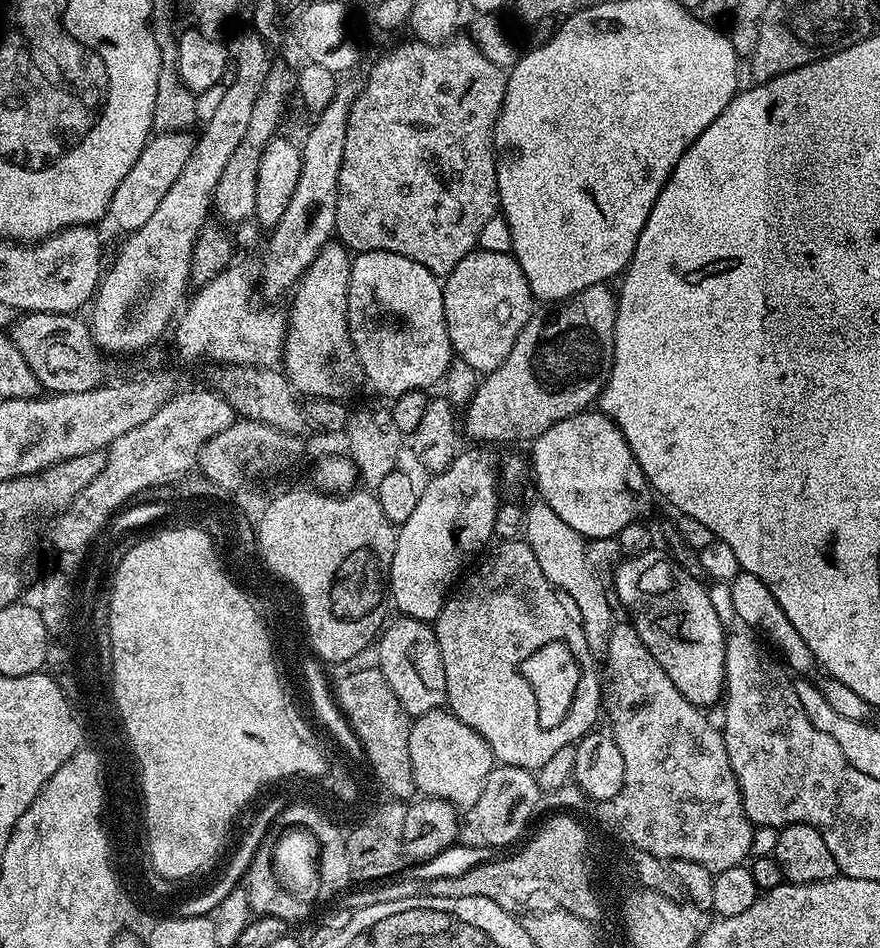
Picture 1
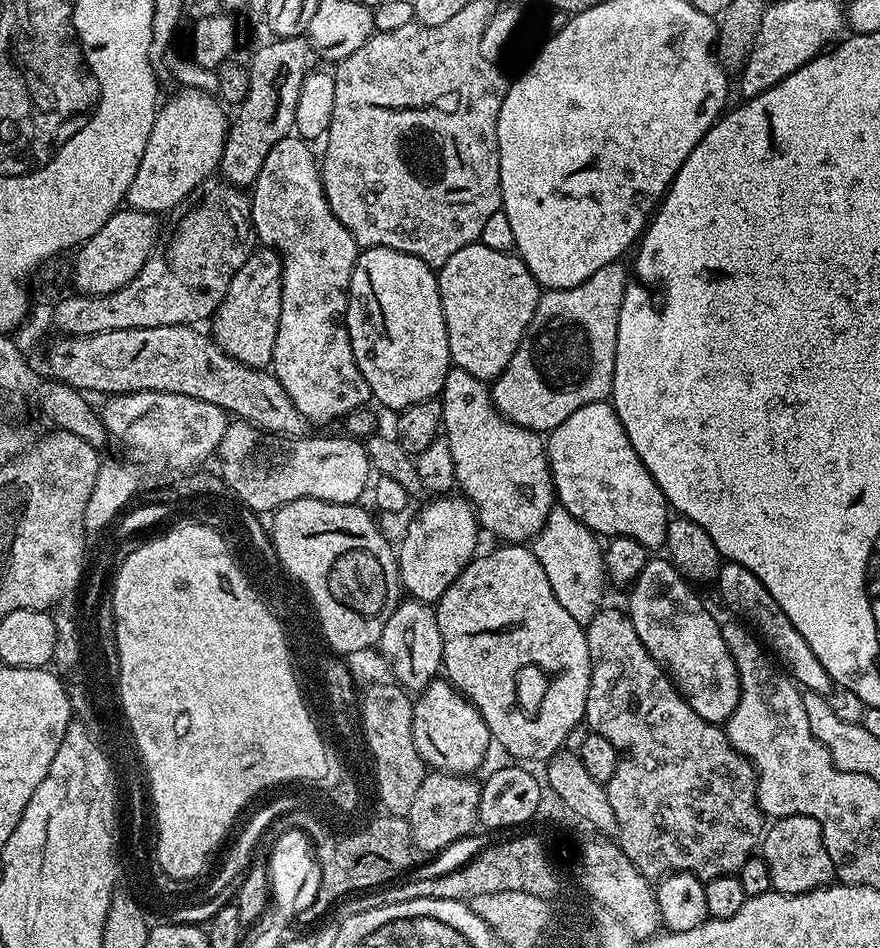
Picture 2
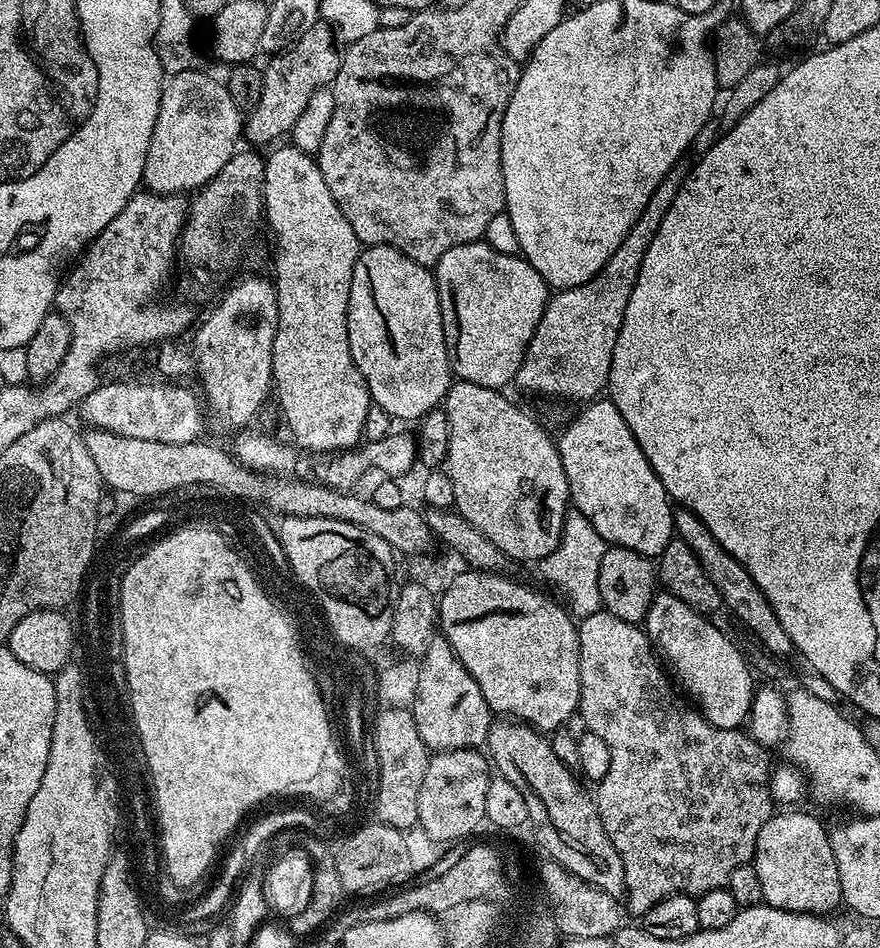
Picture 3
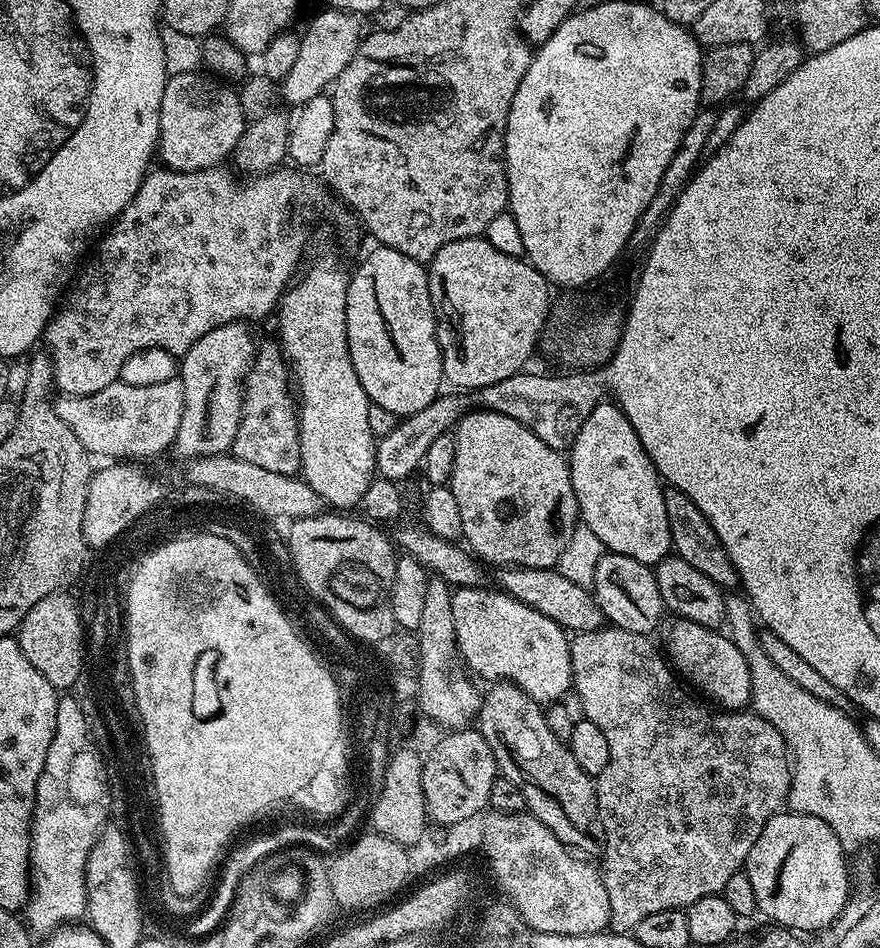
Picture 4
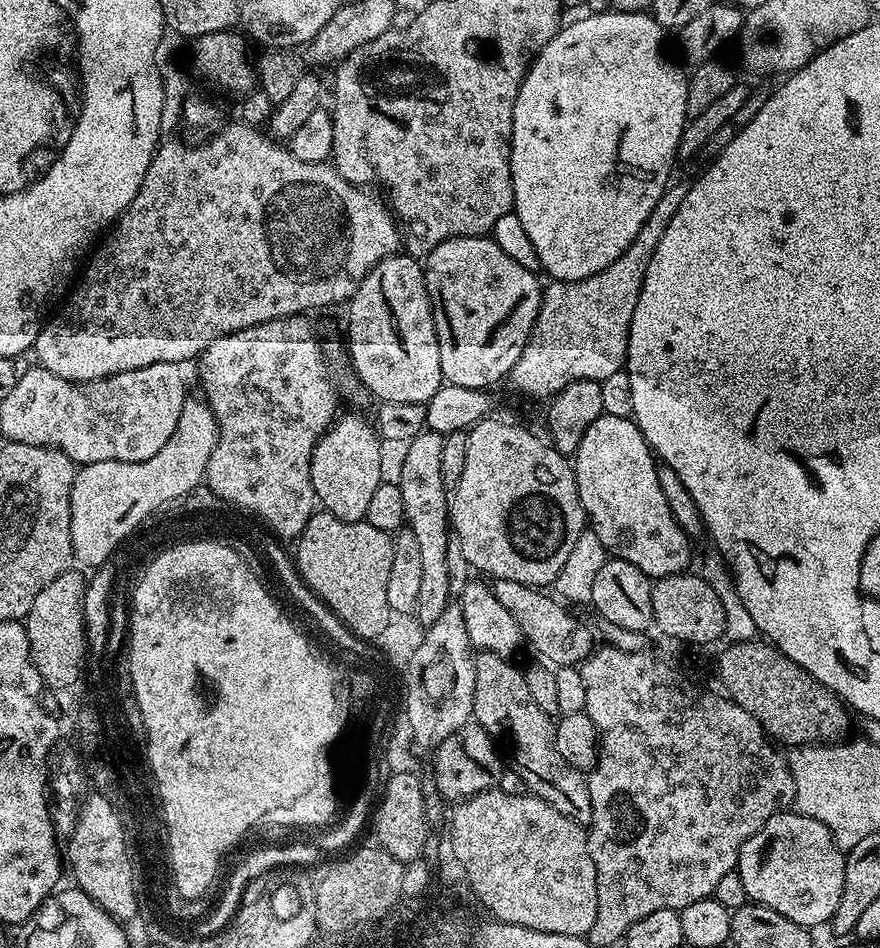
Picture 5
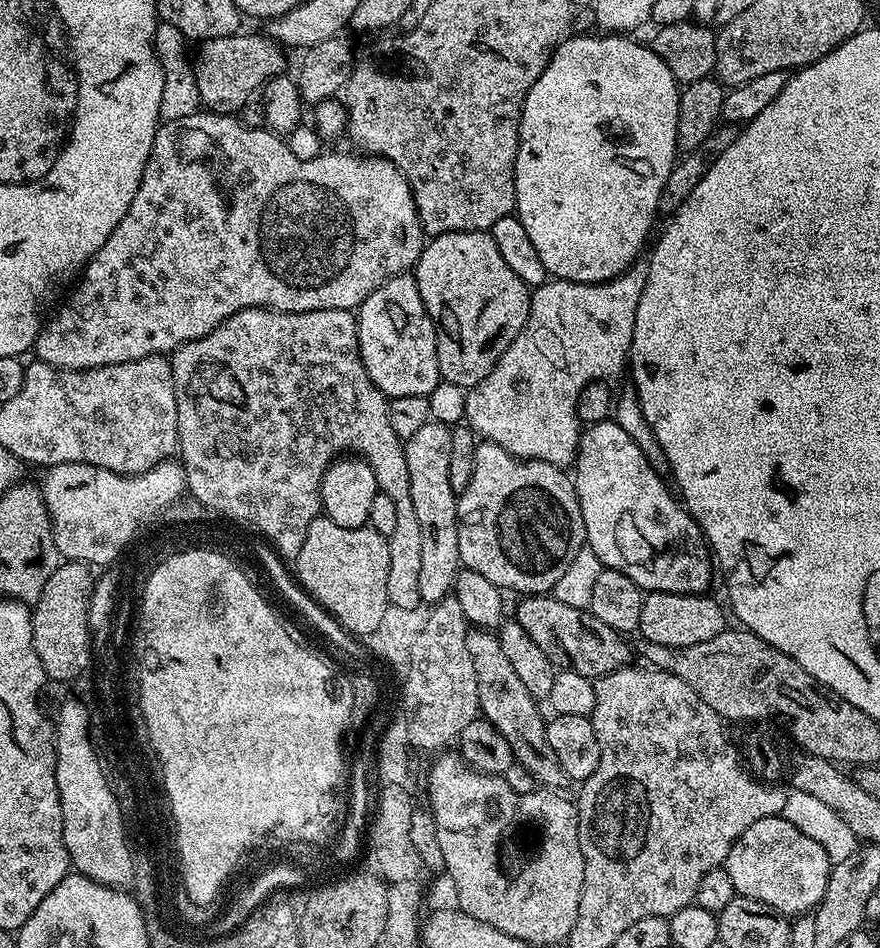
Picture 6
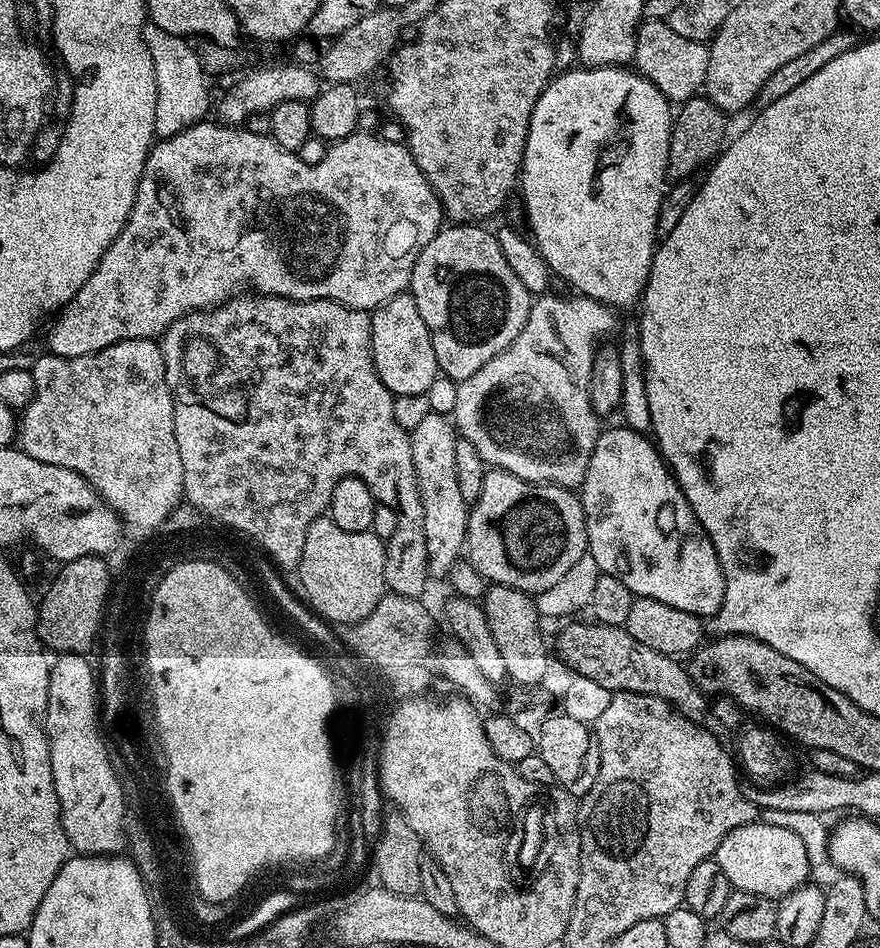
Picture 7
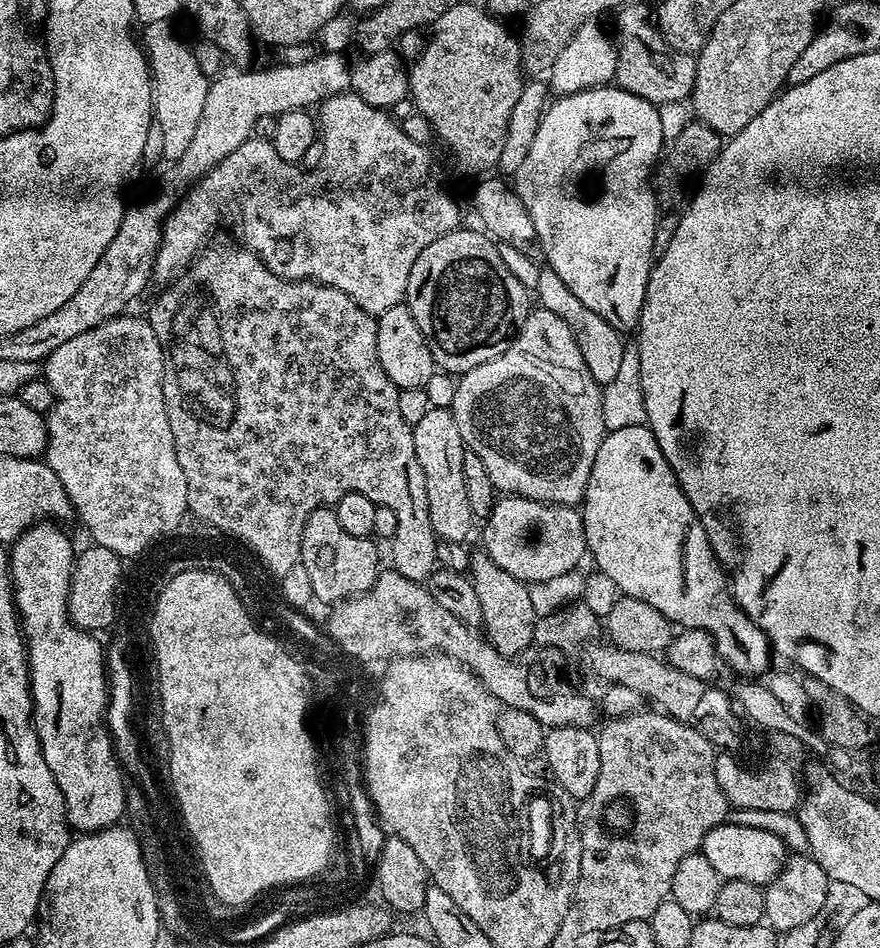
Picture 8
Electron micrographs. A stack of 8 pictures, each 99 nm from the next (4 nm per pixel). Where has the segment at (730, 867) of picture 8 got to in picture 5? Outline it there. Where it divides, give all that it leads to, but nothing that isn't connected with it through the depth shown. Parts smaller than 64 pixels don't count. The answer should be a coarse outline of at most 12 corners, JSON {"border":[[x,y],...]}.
{"border":[[795,810],[744,843],[751,903],[803,928],[838,910],[845,853]]}

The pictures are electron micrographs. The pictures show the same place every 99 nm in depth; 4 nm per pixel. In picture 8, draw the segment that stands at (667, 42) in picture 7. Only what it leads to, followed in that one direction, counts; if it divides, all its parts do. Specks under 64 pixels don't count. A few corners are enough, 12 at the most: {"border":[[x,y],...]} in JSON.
{"border":[[644,4],[615,13],[615,87],[687,101],[695,55],[665,43]]}

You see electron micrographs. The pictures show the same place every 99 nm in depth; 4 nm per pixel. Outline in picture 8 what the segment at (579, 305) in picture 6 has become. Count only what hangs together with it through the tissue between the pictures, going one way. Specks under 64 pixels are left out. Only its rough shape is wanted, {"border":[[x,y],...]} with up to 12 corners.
{"border":[[536,306],[450,410],[497,493],[584,499],[606,435],[570,326]]}

